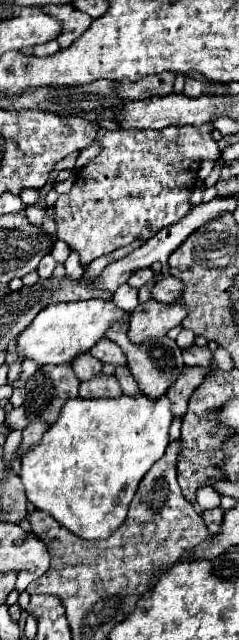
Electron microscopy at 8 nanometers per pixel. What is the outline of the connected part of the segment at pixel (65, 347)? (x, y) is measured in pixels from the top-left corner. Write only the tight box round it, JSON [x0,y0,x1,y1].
[16,299,128,365]

